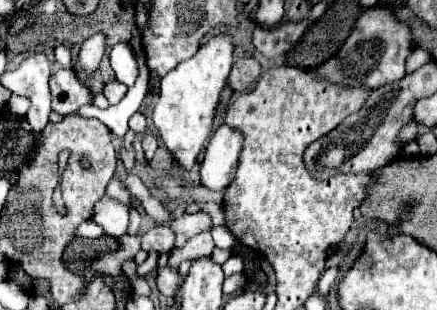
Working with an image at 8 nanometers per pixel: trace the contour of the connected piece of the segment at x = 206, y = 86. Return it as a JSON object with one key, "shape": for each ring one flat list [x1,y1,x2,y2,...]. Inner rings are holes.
{"shape":[[219,34,199,46,197,54,175,66,167,76,161,78,159,102,153,110,153,124,181,170,189,170,199,158,205,140,213,134,213,114,219,102,219,94,233,64,233,38]]}

